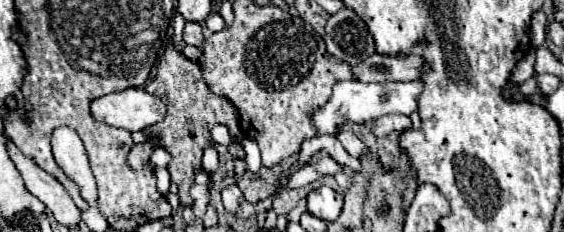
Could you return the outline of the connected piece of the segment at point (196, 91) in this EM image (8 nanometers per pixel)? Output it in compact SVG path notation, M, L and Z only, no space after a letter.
M168 44L160 64L158 64L158 74L152 80L152 84L146 84L146 90L154 96L160 96L166 106L168 106L168 114L162 122L158 122L158 126L150 126L146 128L148 134L154 136L154 140L138 144L134 150L130 150L128 154L128 162L130 168L138 170L142 168L142 162L146 162L152 154L152 148L162 146L164 150L168 150L172 154L172 162L168 164L168 172L172 176L172 182L178 184L178 196L182 200L182 206L192 206L194 200L190 198L190 188L194 184L194 172L196 168L201 166L203 150L209 144L214 143L211 137L211 126L209 121L216 124L226 125L231 135L231 154L235 159L245 159L244 149L237 143L238 136L242 133L240 130L239 116L236 112L236 106L222 96L212 94L204 82L200 80L200 66L190 62L180 50L174 48L174 44Z

